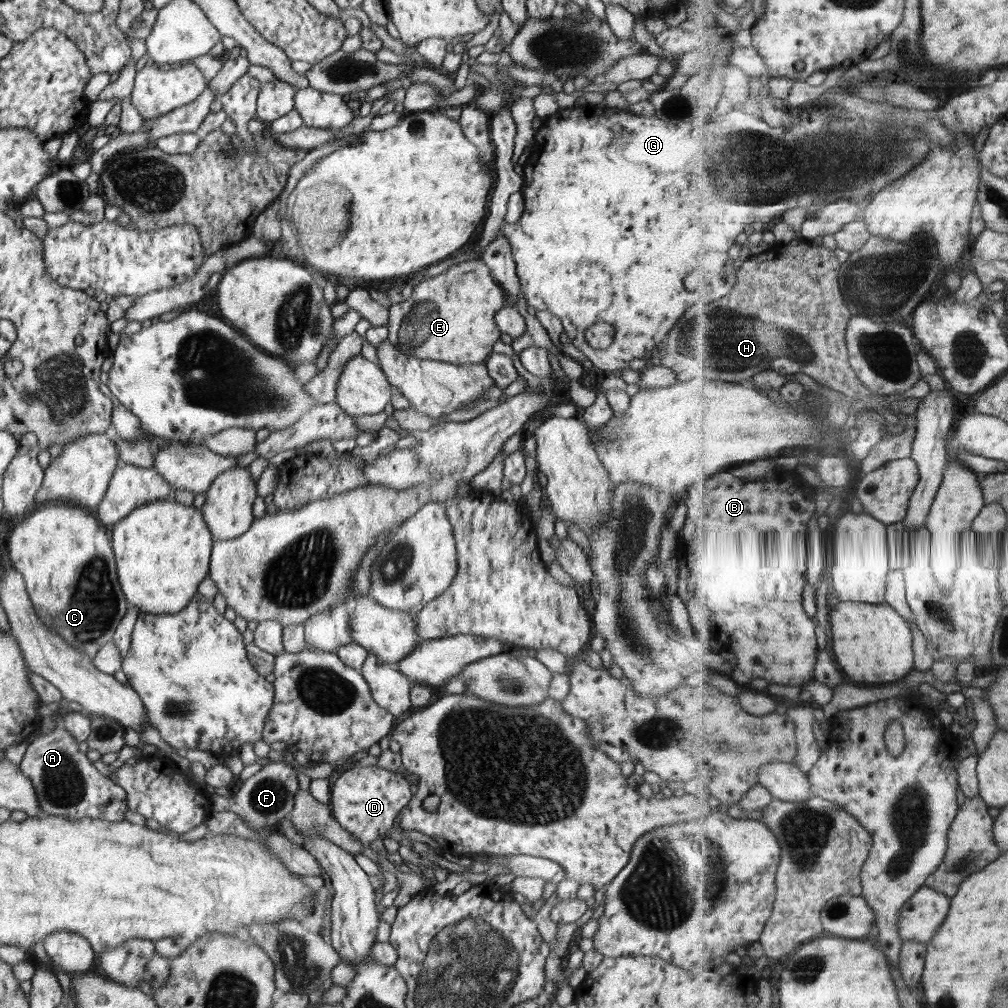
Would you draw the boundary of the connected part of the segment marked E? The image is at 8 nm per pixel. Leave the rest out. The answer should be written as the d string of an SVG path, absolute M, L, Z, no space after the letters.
M480 259L463 261L421 281L408 300L389 308L387 339L398 351L422 360L454 365L485 363L502 333L494 323L495 314L508 305L505 291L494 280L489 266Z

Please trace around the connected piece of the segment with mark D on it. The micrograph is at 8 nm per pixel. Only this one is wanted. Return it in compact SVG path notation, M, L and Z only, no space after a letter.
M356 763L350 769L340 774L334 782L331 796L331 814L346 830L361 843L368 845L380 835L392 831L394 818L410 803L412 799L411 785L406 780L406 774L388 772L380 766L360 766Z

